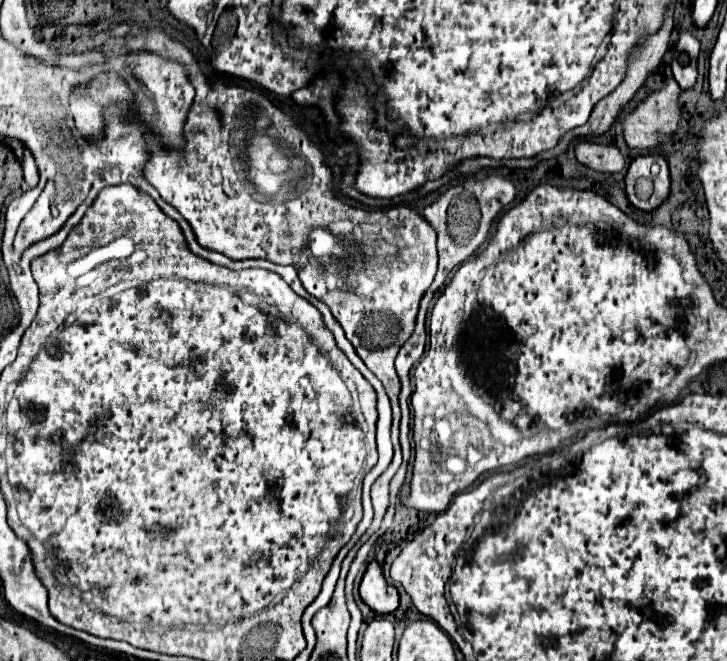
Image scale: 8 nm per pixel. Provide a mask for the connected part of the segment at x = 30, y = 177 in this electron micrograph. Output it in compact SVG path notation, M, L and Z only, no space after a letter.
M7 138L5 140L15 152L17 152L17 158L19 158L19 162L21 162L21 166L23 166L23 176L25 176L25 184L23 184L23 188L33 188L33 186L37 186L37 182L39 182L39 170L37 170L37 164L35 164L35 158L33 158L33 154L29 152L29 148L25 148L23 144L21 144L21 140L13 140L13 138Z

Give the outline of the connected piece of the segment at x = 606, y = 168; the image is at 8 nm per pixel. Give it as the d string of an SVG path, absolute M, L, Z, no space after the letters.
M577 142L575 144L577 160L599 172L619 172L623 168L623 156L613 145L593 144L593 142Z

